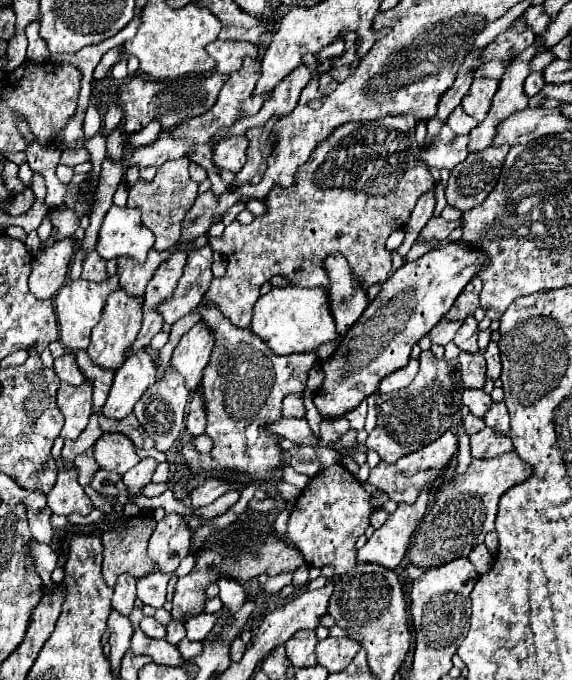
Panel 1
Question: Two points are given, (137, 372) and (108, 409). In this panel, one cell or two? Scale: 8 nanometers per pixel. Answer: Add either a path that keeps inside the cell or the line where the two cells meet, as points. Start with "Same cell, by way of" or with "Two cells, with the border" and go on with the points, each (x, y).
Same cell, by way of (124, 388)

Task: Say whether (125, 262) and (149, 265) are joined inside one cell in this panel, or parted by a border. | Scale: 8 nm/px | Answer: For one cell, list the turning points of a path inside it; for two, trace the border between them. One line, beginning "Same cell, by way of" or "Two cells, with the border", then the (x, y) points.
Same cell, by way of (131, 280)

